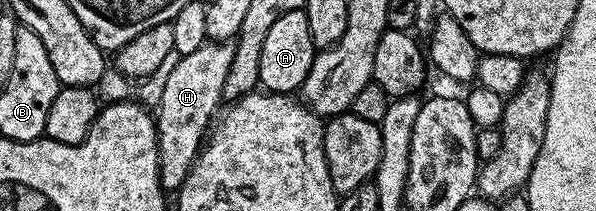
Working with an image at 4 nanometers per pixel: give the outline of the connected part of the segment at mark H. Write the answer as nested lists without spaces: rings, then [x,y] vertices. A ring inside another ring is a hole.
[[[208,41],[201,49],[197,49],[197,53],[181,55],[173,73],[169,73],[161,101],[153,115],[157,144],[157,182],[164,192],[178,192],[195,163],[195,156],[199,154],[205,136],[220,110],[219,103],[224,100],[222,89],[229,74],[229,65],[233,65],[234,52],[234,46],[230,42]]]

